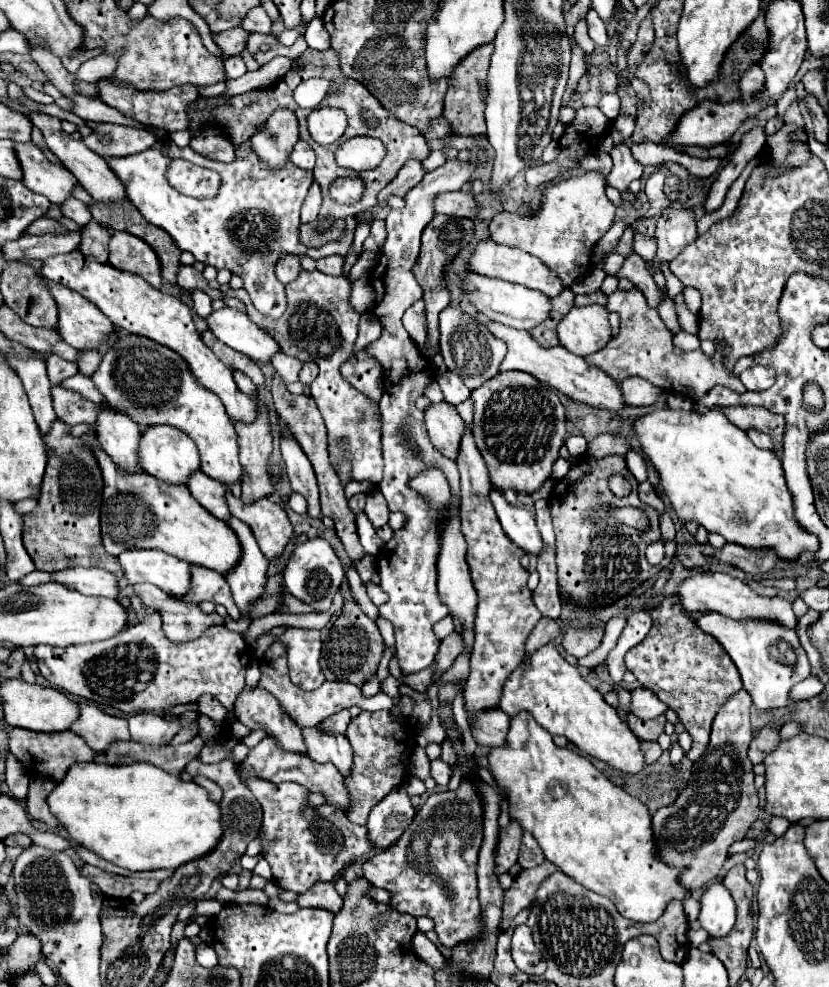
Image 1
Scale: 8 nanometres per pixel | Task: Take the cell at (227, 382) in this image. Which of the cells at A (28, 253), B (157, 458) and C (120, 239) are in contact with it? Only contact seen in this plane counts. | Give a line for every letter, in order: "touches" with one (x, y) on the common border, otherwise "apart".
A: touches (61, 254)
B: apart
C: touches (133, 273)

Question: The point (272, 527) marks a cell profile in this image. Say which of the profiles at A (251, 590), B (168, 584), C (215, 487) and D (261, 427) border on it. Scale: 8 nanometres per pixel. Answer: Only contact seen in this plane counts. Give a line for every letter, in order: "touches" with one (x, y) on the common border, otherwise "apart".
A: touches (253, 536)
B: apart
C: touches (227, 502)
D: touches (254, 501)

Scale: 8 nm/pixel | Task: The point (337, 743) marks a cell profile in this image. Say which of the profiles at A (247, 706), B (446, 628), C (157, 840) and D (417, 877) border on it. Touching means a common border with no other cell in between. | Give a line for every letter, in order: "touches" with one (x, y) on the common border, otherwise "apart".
A: touches (304, 741)
B: apart
C: apart
D: apart

